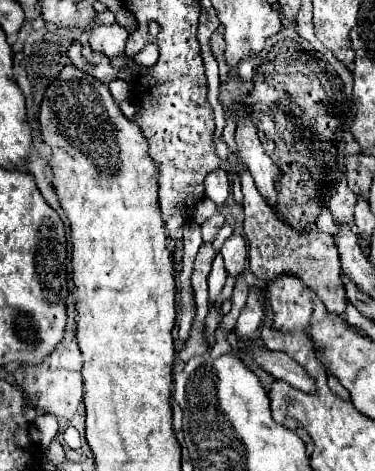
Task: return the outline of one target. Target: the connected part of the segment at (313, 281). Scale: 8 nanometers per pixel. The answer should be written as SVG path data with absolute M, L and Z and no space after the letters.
M236 170L242 192L244 192L244 232L250 242L250 268L252 272L262 280L270 282L272 278L280 276L282 272L298 276L308 288L316 290L320 300L326 304L328 312L342 314L346 308L346 288L340 278L340 262L338 252L334 246L334 240L330 234L324 232L310 232L310 234L298 234L290 226L286 226L264 202L264 198L258 194L254 180L250 172Z

